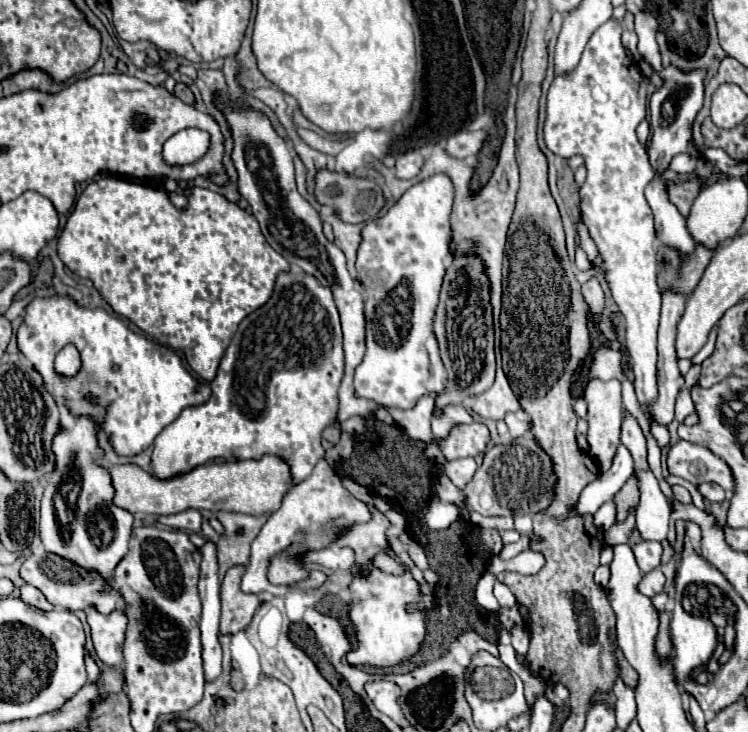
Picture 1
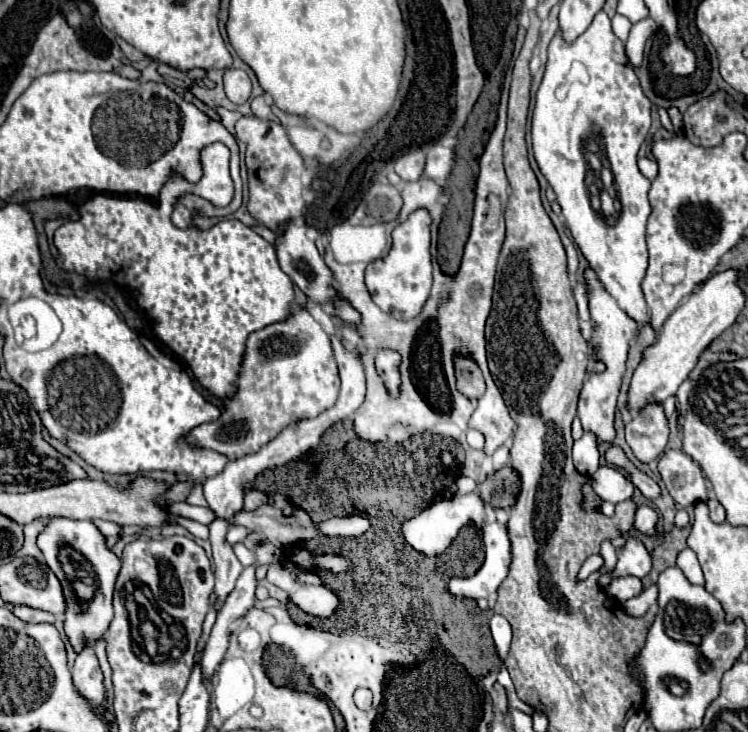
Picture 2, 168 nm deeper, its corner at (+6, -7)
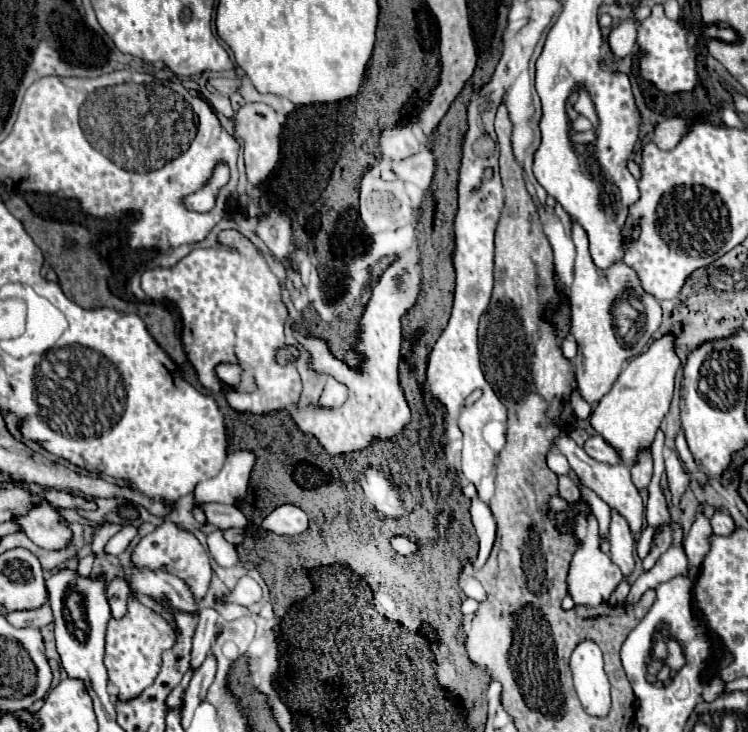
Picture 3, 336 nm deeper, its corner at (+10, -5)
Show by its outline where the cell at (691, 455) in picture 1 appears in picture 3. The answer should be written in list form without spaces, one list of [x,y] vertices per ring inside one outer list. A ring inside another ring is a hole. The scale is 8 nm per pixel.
[[[670,453],[670,455],[666,457],[666,473],[668,473],[668,485],[670,485],[670,491],[672,491],[672,497],[678,501],[680,495],[688,489],[690,477],[688,477],[686,471],[682,469],[676,453]]]

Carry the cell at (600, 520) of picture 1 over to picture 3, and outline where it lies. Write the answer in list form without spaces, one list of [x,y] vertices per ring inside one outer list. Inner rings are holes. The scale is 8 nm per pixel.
[[[594,515],[588,519],[588,533],[584,537],[582,547],[574,553],[570,569],[568,569],[568,595],[574,599],[576,605],[588,605],[588,607],[598,607],[598,605],[608,601],[610,593],[616,589],[616,585],[622,581],[622,571],[610,561],[606,553],[598,549],[598,521]]]

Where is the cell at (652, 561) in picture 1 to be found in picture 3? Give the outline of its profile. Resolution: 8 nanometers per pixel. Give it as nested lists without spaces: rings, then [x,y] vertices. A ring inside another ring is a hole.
[[[618,511],[610,513],[610,559],[620,567],[624,575],[630,575],[634,569],[634,539],[630,527]]]

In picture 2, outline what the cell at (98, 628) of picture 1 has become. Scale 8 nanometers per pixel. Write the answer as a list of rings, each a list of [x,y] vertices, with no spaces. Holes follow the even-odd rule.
[[[86,645],[86,649],[78,653],[72,667],[72,677],[78,691],[90,701],[92,709],[96,711],[96,705],[102,703],[102,697],[104,697],[104,673],[98,665],[94,645]]]

